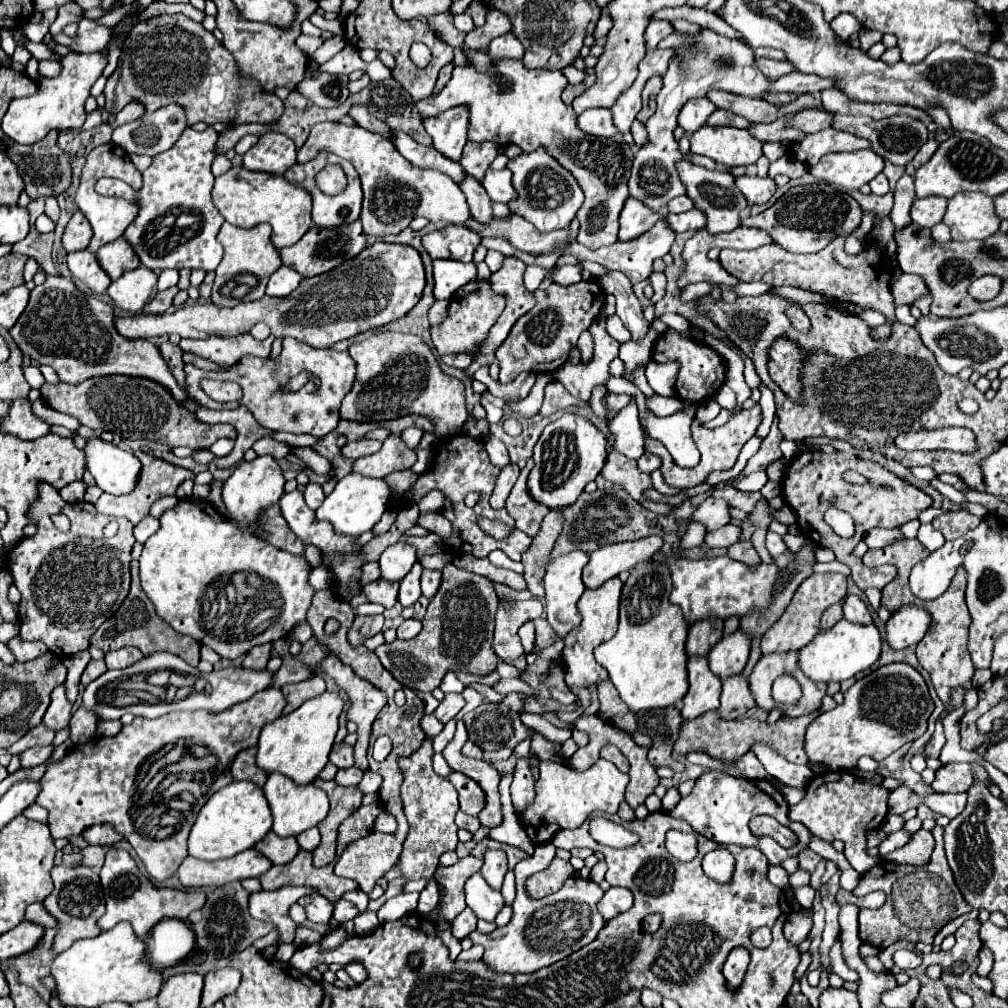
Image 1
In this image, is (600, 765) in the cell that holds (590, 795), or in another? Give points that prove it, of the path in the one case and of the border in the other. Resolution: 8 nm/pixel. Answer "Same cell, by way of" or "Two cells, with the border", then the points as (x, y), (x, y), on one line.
Same cell, by way of (600, 790)

